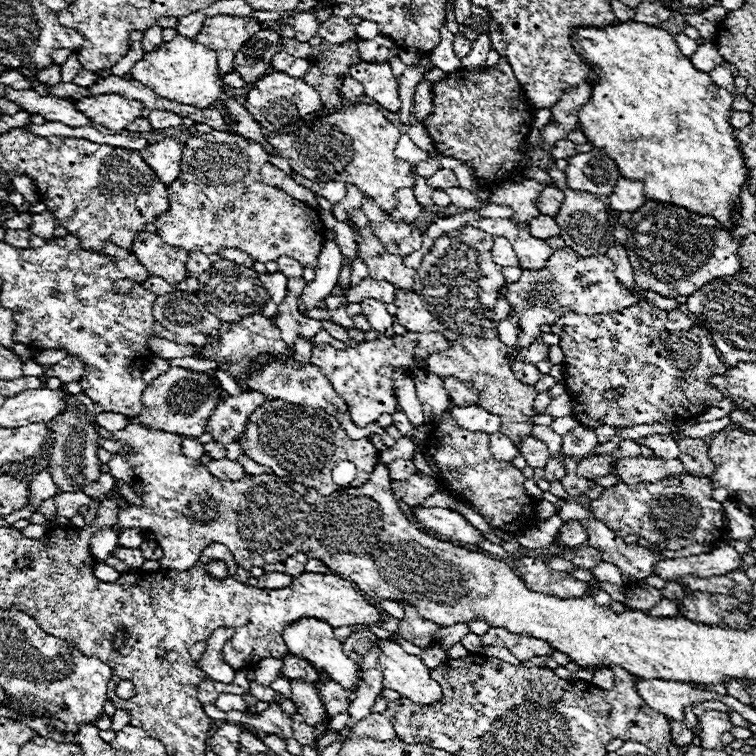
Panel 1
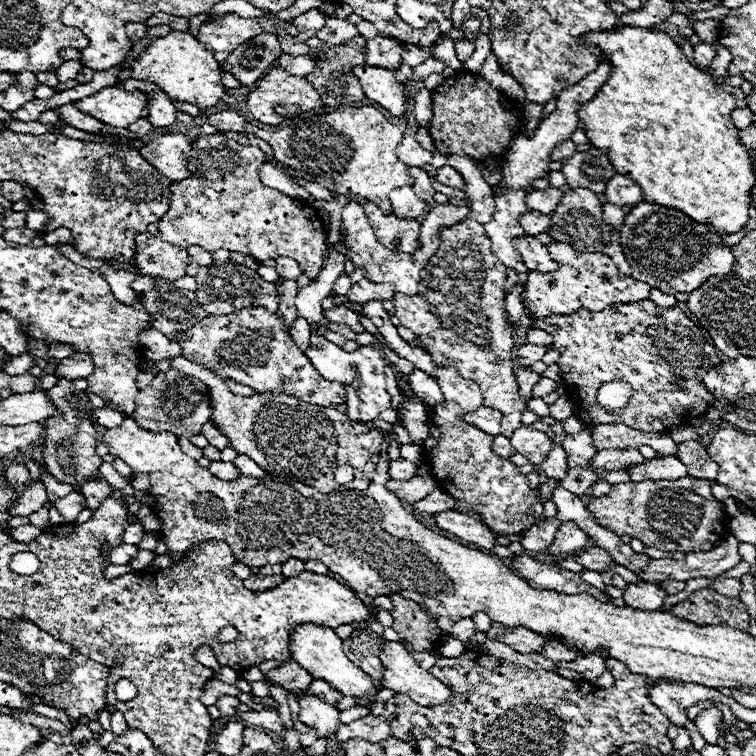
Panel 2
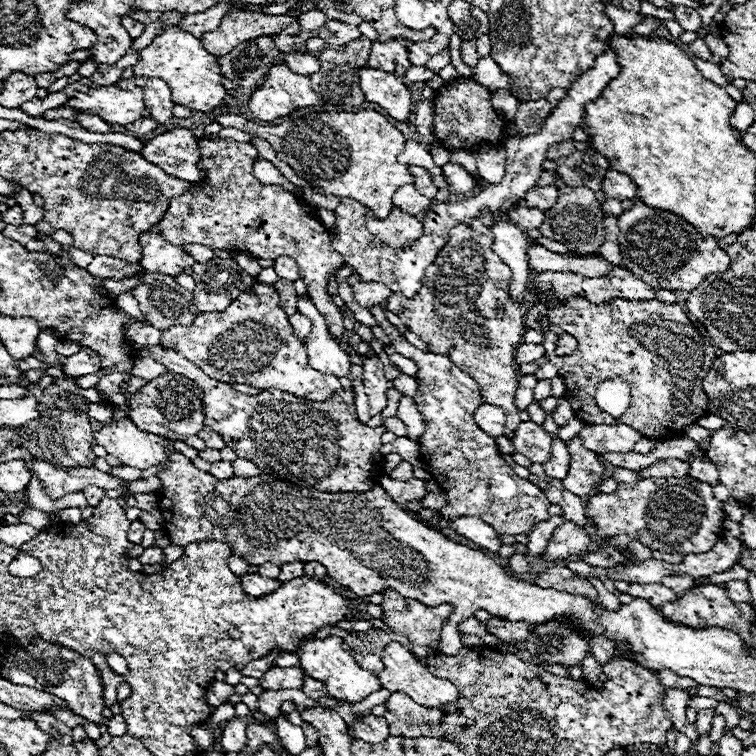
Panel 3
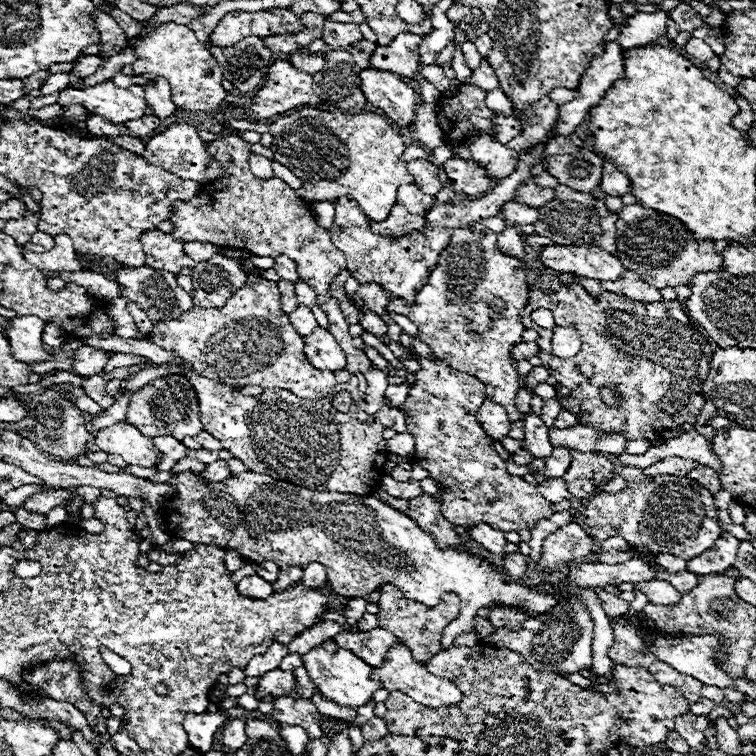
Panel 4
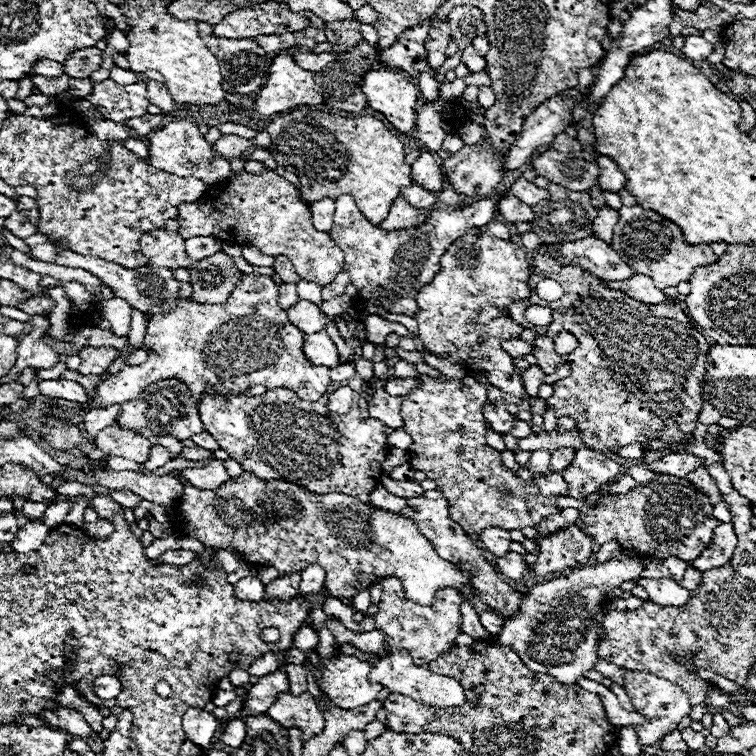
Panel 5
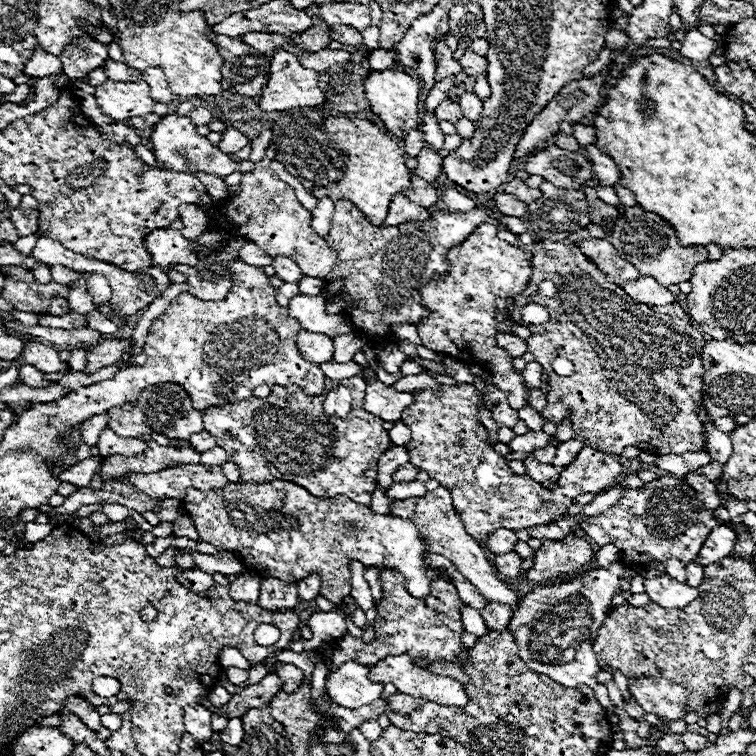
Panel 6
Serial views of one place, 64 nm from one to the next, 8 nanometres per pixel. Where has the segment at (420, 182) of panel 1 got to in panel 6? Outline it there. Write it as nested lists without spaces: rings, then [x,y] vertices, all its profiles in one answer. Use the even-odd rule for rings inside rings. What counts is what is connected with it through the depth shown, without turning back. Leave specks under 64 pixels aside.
[[[422,148],[422,152],[418,154],[418,168],[414,170],[414,174],[426,178],[426,182],[432,182],[440,176],[440,172],[442,172],[442,156],[438,156],[438,152],[432,148]]]

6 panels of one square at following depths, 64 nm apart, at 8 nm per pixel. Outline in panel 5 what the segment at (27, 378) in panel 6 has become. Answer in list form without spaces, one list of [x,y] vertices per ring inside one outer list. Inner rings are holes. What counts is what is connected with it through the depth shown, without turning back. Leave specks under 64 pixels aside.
[[[38,380],[40,394],[66,398],[70,402],[84,402],[86,394],[84,388],[74,380]]]

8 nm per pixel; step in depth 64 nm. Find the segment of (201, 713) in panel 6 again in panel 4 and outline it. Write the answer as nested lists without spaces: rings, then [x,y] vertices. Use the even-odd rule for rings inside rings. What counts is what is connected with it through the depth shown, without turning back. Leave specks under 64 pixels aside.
[[[202,712],[202,714],[188,714],[188,718],[184,720],[184,728],[190,740],[190,746],[194,746],[198,752],[208,752],[211,750],[216,730],[226,722],[226,716],[222,714],[210,714],[210,712]]]

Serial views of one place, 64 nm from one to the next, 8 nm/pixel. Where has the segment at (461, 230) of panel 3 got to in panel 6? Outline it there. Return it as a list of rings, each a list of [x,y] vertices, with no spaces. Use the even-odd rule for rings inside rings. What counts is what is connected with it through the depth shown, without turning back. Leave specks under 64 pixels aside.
[[[482,222],[466,242],[454,246],[448,252],[448,260],[452,270],[438,282],[426,284],[422,288],[422,304],[430,308],[430,318],[422,320],[418,334],[422,344],[434,352],[448,354],[454,360],[465,363],[476,363],[490,370],[494,376],[494,386],[506,392],[512,408],[522,408],[526,404],[526,384],[522,374],[512,368],[512,358],[496,344],[496,334],[506,332],[510,328],[504,322],[496,322],[494,298],[514,298],[518,296],[532,274],[532,264],[526,258],[528,254],[522,248],[514,248],[508,242],[500,240],[498,226],[490,222]]]

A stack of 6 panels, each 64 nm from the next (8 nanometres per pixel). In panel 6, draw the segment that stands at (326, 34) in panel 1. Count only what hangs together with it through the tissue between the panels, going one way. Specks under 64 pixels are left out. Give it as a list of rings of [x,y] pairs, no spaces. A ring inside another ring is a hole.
[[[330,26],[330,34],[332,34],[330,36],[332,40],[348,44],[348,46],[360,46],[360,44],[364,44],[360,32],[350,28],[350,26]]]

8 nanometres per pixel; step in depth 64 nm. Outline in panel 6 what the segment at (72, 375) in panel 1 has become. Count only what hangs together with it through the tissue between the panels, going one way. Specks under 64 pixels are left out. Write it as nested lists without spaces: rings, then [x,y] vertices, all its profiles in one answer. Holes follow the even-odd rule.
[[[106,338],[102,340],[100,344],[96,346],[90,346],[88,348],[88,354],[86,354],[86,360],[88,360],[88,366],[86,366],[86,372],[96,372],[104,366],[112,366],[116,364],[124,350],[130,346],[130,340],[128,338]]]

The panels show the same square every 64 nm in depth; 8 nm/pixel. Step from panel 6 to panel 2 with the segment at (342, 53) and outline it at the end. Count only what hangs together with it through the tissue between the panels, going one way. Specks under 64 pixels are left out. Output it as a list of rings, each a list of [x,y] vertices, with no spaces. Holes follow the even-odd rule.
[[[282,54],[278,58],[278,64],[280,68],[284,68],[286,72],[294,74],[294,76],[308,76],[314,72],[316,64],[314,60],[306,54],[306,56],[290,56],[290,54]]]

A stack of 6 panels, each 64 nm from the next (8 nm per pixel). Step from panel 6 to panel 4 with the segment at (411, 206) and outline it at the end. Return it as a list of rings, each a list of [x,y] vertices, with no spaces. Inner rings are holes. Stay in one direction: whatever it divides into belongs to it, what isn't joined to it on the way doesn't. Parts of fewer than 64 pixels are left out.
[[[394,204],[390,210],[390,216],[384,222],[372,222],[372,230],[378,234],[390,234],[390,236],[404,236],[412,230],[420,230],[424,226],[424,216],[412,214],[406,210],[404,204]]]

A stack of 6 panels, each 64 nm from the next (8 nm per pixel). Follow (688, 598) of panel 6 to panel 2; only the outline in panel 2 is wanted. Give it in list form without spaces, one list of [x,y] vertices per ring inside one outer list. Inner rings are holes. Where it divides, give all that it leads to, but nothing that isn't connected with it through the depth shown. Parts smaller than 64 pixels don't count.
[[[638,582],[638,584],[628,584],[624,590],[624,600],[628,606],[638,606],[644,610],[658,610],[662,608],[664,598],[668,598],[670,594],[664,592],[660,586],[656,584],[646,584],[646,582]]]

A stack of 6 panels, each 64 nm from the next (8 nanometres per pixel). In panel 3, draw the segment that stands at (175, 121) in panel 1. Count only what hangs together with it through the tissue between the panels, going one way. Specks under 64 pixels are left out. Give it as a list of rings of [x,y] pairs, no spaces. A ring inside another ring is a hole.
[[[138,76],[126,78],[126,80],[120,78],[116,86],[122,90],[132,90],[134,86],[140,86],[144,90],[146,108],[150,110],[150,118],[156,120],[158,124],[166,124],[172,118],[174,102],[170,98],[170,88],[160,78],[138,78]]]

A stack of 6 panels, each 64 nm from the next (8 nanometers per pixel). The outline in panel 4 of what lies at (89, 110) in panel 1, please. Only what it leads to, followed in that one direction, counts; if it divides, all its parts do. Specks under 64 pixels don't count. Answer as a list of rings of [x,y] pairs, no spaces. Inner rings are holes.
[[[110,80],[90,86],[86,90],[76,90],[76,88],[62,90],[58,104],[60,106],[82,104],[92,114],[110,118],[110,122],[118,122],[118,124],[142,118],[146,110],[146,98],[142,86],[118,88]]]

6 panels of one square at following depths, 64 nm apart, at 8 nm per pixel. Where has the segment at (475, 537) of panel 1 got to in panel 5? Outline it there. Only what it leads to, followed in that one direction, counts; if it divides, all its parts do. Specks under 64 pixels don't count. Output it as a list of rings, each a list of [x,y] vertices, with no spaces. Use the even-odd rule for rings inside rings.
[[[496,528],[496,530],[484,530],[484,534],[480,534],[478,538],[486,550],[490,550],[494,556],[502,556],[502,554],[508,554],[510,552],[510,544],[512,544],[512,538],[510,538],[510,532],[508,530],[502,530],[502,528]]]

